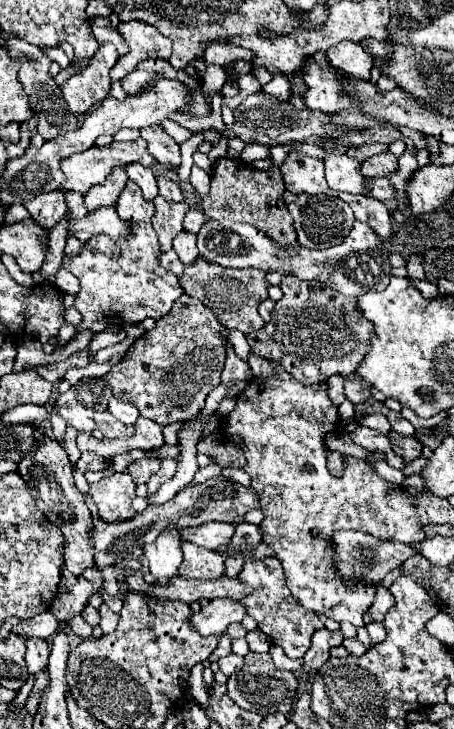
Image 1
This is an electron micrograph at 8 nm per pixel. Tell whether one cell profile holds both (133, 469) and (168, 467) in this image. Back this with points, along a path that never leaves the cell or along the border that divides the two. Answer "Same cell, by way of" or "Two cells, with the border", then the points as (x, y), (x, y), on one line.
Two cells, with the border (147, 484), (151, 480), (151, 477), (159, 472), (161, 464), (160, 458)

